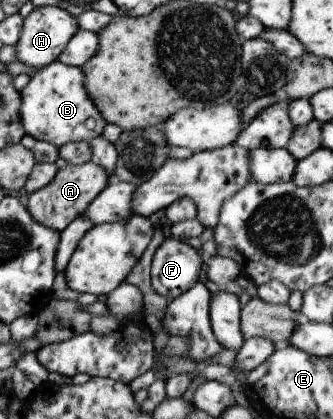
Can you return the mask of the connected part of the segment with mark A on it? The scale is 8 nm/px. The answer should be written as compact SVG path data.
M92 161L81 165L69 164L62 169L58 169L54 178L46 186L28 194L25 209L38 224L60 232L72 220L83 214L87 206L106 185L107 176L105 170Z

